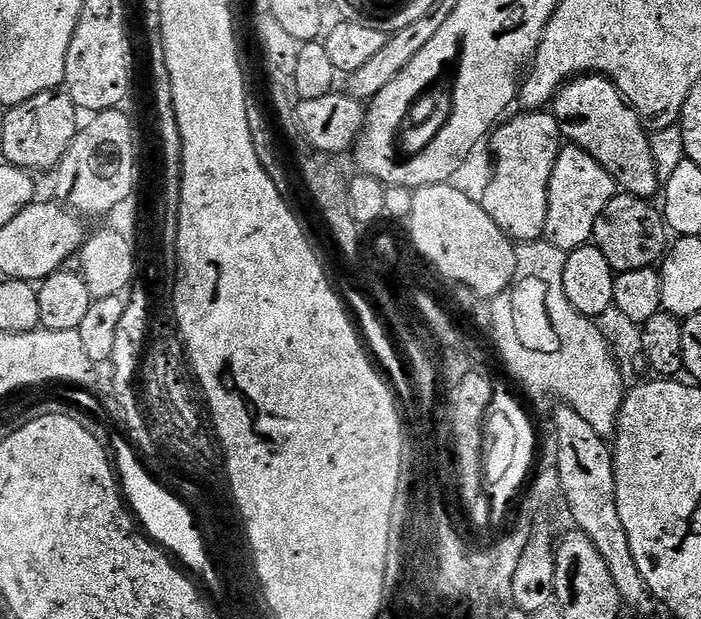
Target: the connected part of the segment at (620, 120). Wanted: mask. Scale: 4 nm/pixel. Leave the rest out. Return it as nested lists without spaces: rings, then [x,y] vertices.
[[[581,74],[569,79],[568,83],[563,84],[557,92],[555,100],[550,105],[550,111],[556,117],[561,137],[575,147],[589,152],[615,178],[617,185],[627,195],[652,200],[655,192],[657,195],[661,191],[662,181],[655,166],[654,154],[651,153],[649,129],[636,113],[636,109],[624,99],[615,82],[607,76]]]

